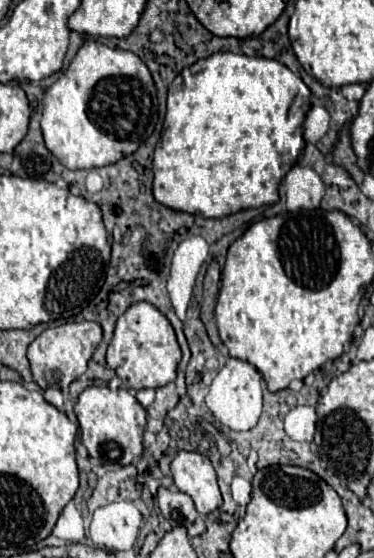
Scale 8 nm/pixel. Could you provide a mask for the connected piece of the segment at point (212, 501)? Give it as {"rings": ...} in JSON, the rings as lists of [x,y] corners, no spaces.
{"rings":[[[182,450],[172,460],[170,470],[176,488],[192,496],[196,510],[200,514],[208,514],[222,506],[222,496],[216,482],[216,470],[208,456]]]}

